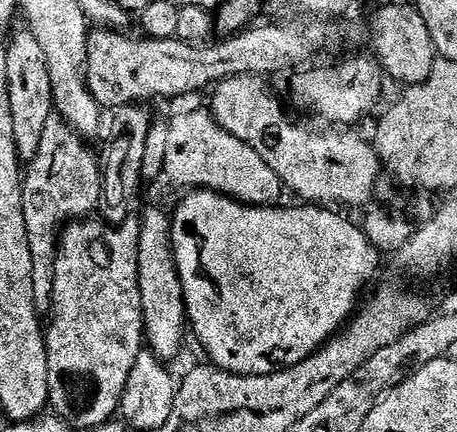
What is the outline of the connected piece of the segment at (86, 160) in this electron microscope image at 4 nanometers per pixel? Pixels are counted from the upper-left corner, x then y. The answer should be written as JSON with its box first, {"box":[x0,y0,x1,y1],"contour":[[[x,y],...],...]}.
{"box":[22,114,102,239],"contour":[[[51,114],[41,130],[40,144],[37,154],[27,163],[26,175],[22,184],[22,212],[25,216],[26,231],[33,239],[44,238],[55,232],[69,220],[85,217],[93,213],[101,196],[102,168],[98,159],[88,150],[83,137],[74,132],[62,118]]]}

